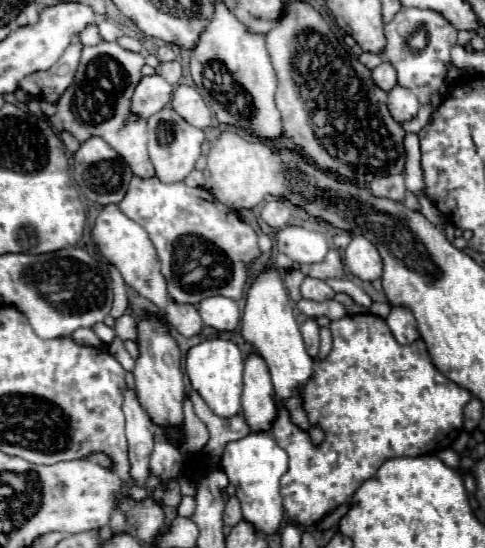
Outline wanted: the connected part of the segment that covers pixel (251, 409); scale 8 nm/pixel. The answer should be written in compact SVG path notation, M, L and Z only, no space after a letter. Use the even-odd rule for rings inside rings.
M250 355L246 359L242 413L252 431L270 431L270 423L278 413L270 373L260 355Z

